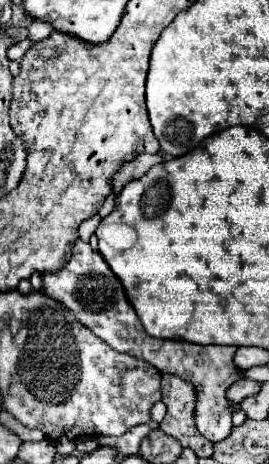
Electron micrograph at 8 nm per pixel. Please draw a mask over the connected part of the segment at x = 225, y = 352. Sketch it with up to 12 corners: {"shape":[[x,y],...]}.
{"shape":[[82,239],[42,273],[48,297],[114,351],[198,389],[216,443],[234,412],[237,347],[150,337],[104,257]]}

